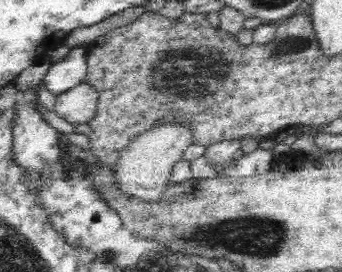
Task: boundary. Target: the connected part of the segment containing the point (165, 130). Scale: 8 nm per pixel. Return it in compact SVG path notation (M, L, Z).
M164 116L138 132L134 140L118 150L115 164L110 166L111 179L120 195L146 203L159 202L170 182L174 165L183 160L184 152L195 140L192 121L180 116Z

